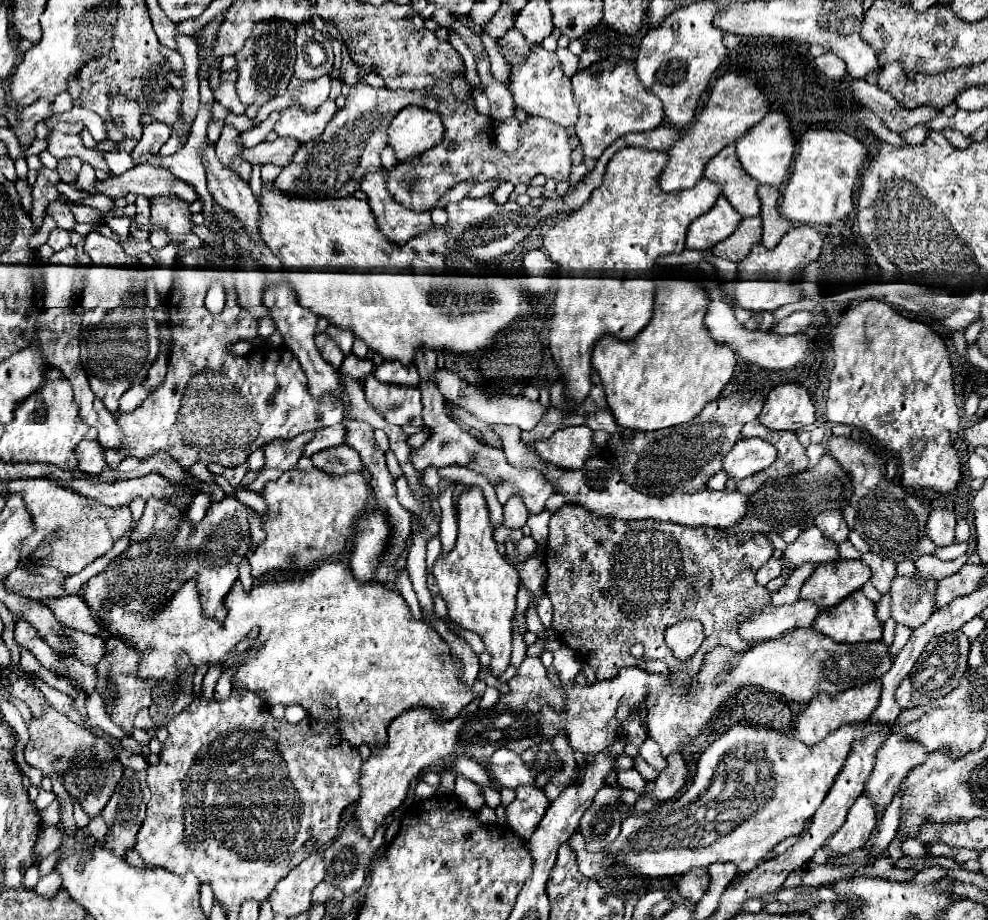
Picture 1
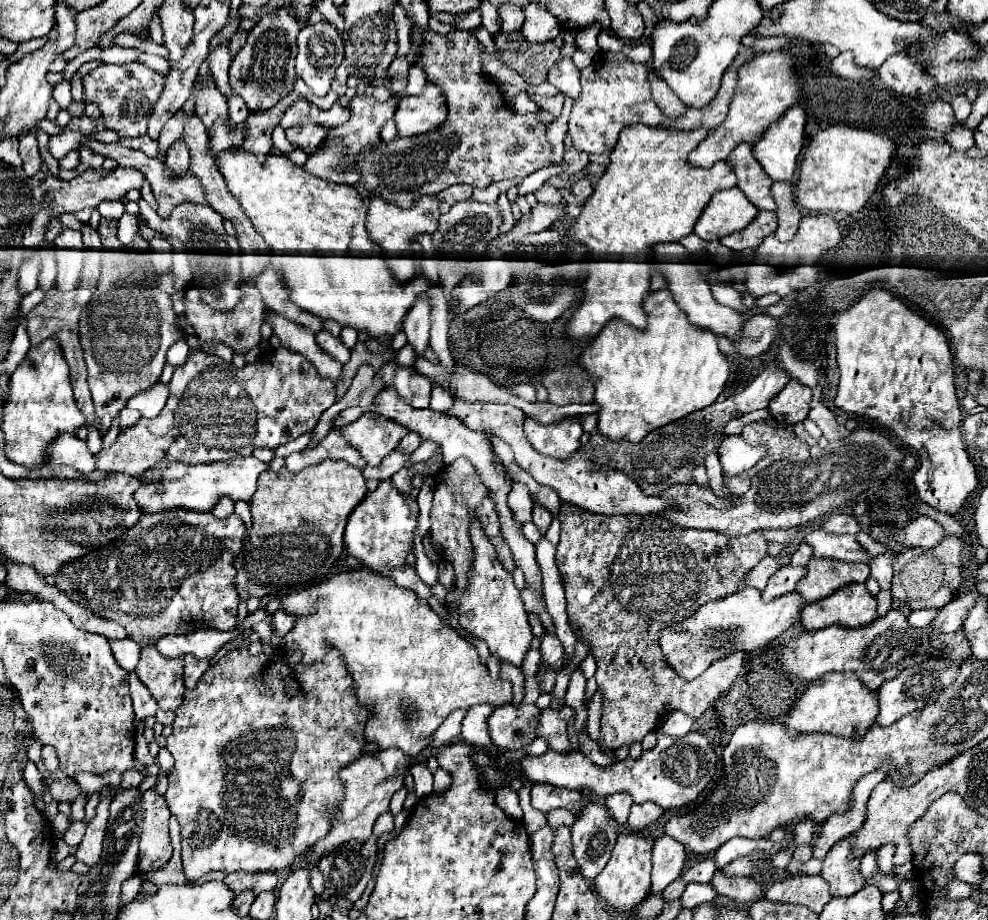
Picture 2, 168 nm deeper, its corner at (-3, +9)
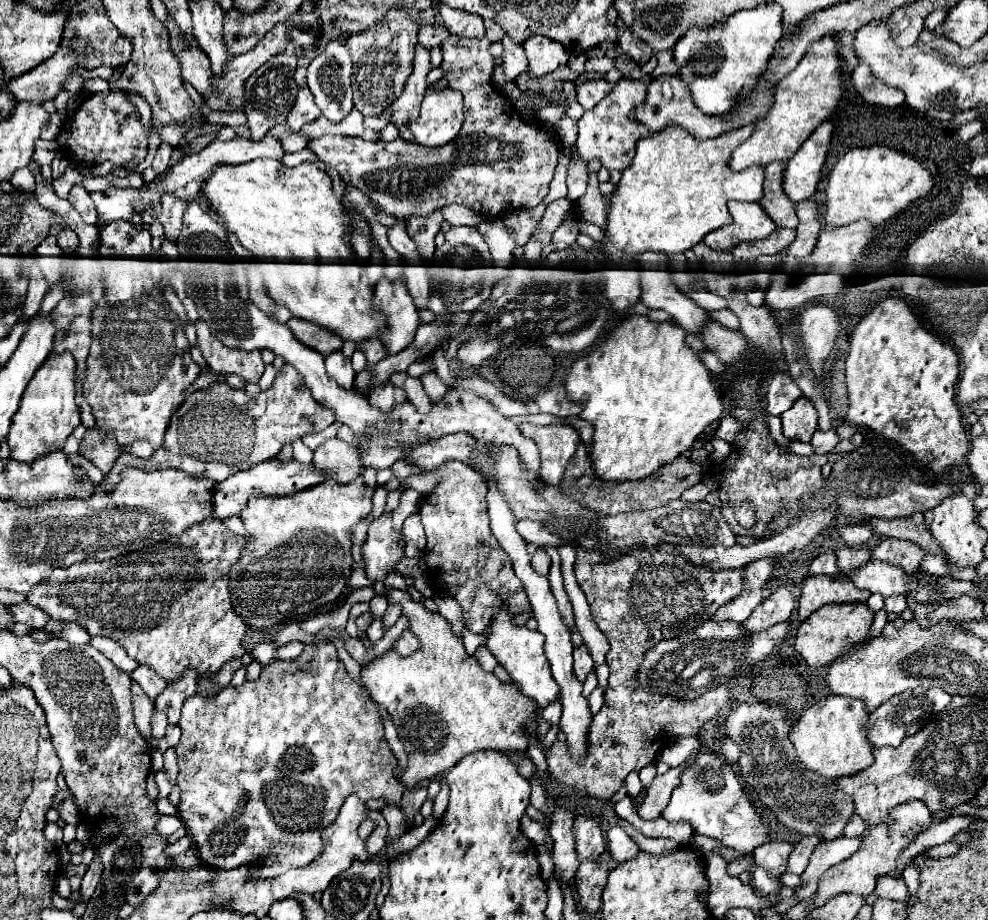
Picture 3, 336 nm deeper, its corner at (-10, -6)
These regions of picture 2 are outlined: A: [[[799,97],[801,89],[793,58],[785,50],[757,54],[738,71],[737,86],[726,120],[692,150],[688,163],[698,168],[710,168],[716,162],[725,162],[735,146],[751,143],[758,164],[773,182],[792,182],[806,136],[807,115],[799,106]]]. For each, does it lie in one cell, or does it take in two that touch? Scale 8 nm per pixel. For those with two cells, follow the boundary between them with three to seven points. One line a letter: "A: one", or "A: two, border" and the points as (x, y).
A: two, border (798, 104), (792, 105), (786, 110), (753, 144)

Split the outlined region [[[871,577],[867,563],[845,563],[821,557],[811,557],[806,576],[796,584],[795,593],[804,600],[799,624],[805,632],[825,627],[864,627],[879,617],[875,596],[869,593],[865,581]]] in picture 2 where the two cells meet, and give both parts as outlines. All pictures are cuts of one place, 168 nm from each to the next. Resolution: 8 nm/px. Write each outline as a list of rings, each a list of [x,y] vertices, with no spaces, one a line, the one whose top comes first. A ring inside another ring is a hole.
[[[811,557],[807,563],[806,576],[802,577],[796,584],[795,593],[804,600],[804,604],[814,603],[832,595],[838,589],[850,583],[862,583],[871,577],[871,569],[867,563],[845,563],[843,561],[835,561],[835,559],[827,559],[821,557]]]
[[[850,583],[832,595],[803,604],[799,624],[805,632],[815,632],[834,625],[864,627],[877,617],[877,601],[866,584]]]

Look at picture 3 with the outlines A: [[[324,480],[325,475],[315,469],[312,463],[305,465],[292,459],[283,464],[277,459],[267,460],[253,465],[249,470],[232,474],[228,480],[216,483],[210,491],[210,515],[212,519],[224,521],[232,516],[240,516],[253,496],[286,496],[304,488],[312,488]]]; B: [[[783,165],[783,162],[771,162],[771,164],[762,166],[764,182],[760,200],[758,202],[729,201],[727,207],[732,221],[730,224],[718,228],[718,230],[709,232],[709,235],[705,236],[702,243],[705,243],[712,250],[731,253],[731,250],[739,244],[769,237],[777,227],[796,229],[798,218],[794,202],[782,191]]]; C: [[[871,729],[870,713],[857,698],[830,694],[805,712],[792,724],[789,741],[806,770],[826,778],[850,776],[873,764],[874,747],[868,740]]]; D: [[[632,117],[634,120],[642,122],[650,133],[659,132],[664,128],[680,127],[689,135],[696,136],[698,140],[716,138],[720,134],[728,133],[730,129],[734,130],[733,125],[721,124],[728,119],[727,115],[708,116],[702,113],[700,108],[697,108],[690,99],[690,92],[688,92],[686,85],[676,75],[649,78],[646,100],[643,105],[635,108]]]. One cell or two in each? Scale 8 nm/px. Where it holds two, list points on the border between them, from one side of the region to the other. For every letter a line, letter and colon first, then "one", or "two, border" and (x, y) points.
A: one
B: two, border (757, 203), (766, 214), (778, 226)
C: one
D: one

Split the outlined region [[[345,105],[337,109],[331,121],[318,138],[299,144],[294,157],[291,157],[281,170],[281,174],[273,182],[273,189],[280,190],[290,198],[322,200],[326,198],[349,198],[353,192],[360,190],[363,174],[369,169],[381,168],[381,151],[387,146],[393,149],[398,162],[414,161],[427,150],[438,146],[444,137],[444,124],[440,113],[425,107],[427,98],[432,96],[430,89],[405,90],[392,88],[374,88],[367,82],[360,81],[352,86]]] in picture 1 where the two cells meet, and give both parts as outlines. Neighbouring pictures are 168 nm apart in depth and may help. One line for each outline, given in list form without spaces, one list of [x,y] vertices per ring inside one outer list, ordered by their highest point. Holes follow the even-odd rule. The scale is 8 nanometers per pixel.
[[[364,81],[352,87],[345,105],[333,114],[322,134],[299,144],[294,157],[273,182],[273,189],[290,198],[312,200],[353,196],[353,192],[360,190],[363,174],[369,169],[382,167],[380,154],[388,146],[387,129],[393,118],[406,106],[425,107],[427,98],[433,94],[430,89],[374,88]]]
[[[411,105],[393,118],[387,134],[388,146],[393,149],[397,161],[409,162],[443,141],[444,124],[437,111]]]

